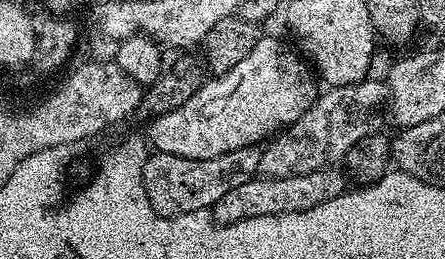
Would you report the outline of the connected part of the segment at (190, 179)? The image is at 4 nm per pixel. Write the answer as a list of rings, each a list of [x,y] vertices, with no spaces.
[[[258,147],[229,150],[229,154],[217,154],[217,158],[181,158],[177,154],[152,151],[145,162],[143,185],[149,198],[149,206],[158,216],[180,216],[190,212],[206,212],[229,190],[241,186],[241,182],[256,179],[259,170]]]

